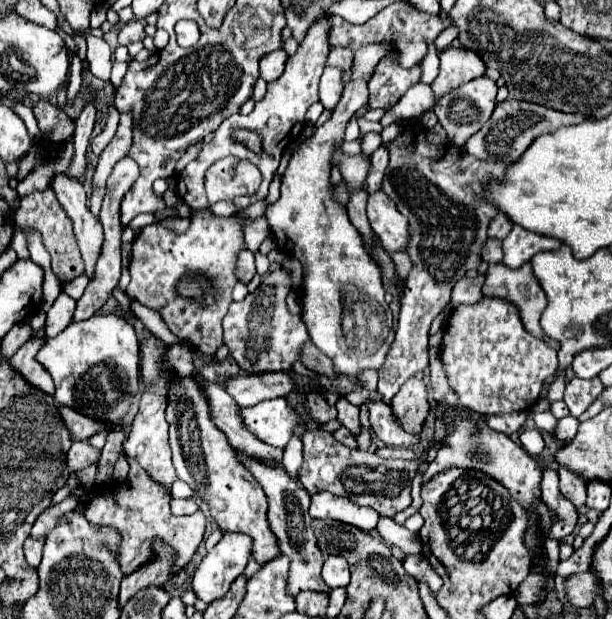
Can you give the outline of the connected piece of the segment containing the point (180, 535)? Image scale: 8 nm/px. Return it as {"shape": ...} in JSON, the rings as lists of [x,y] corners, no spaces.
{"shape":[[[132,458],[128,460],[130,460],[130,470],[128,470],[126,482],[118,482],[118,484],[102,488],[84,506],[84,516],[92,526],[98,526],[98,528],[108,526],[118,530],[120,546],[116,550],[116,558],[124,576],[132,574],[132,570],[142,568],[146,562],[150,562],[156,556],[156,550],[154,550],[156,538],[162,538],[162,542],[174,550],[174,556],[176,556],[174,574],[176,574],[192,560],[196,548],[200,546],[206,518],[200,510],[190,516],[174,516],[170,512],[170,496],[160,486],[156,486],[150,480],[150,476]]]}

